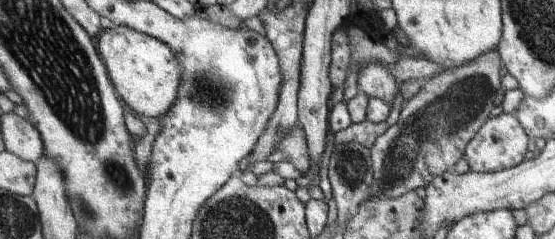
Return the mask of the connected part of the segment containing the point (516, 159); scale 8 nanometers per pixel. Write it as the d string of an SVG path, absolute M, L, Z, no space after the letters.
M502 113L496 117L490 117L482 124L482 128L472 141L466 146L464 158L468 161L470 171L476 173L492 173L503 169L515 167L521 164L528 152L528 134L516 118L514 113Z

